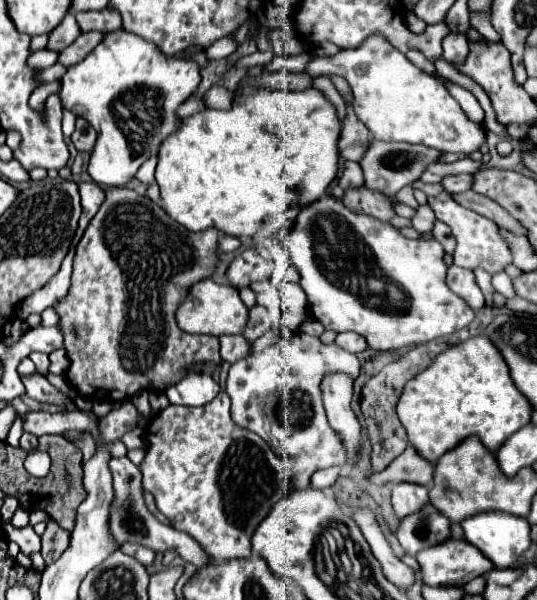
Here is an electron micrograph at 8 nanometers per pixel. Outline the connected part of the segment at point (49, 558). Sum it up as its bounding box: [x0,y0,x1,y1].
[41,520,68,564]

